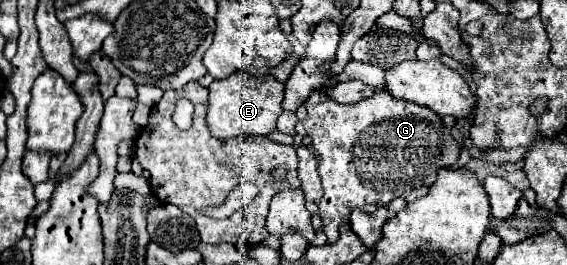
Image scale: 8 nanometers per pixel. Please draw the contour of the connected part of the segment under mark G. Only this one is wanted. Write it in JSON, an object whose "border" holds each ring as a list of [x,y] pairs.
{"border":[[[385,89],[375,93],[371,99],[363,99],[353,105],[339,105],[333,99],[327,99],[325,91],[313,91],[305,101],[305,107],[307,119],[303,121],[303,127],[321,157],[319,175],[325,195],[319,201],[319,217],[323,221],[321,229],[327,235],[329,245],[339,239],[339,225],[349,221],[353,209],[367,209],[365,213],[373,213],[375,209],[391,203],[395,197],[409,195],[413,189],[421,187],[429,175],[437,173],[439,167],[453,165],[459,159],[459,145],[435,111],[395,99]]]}

